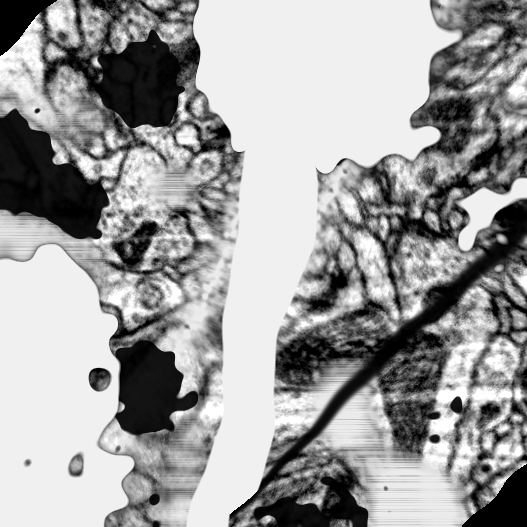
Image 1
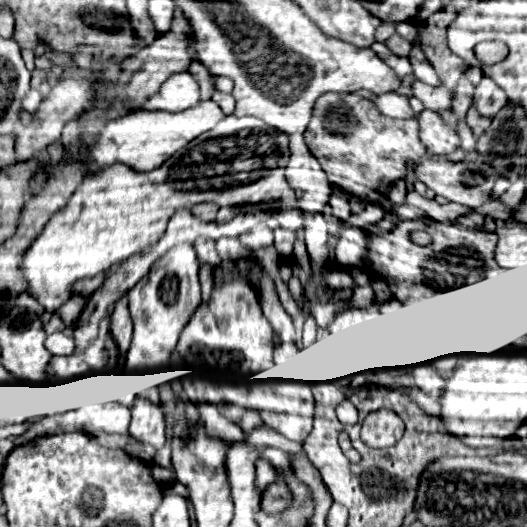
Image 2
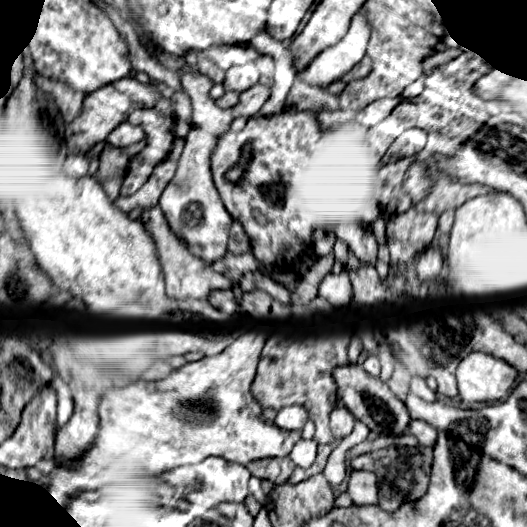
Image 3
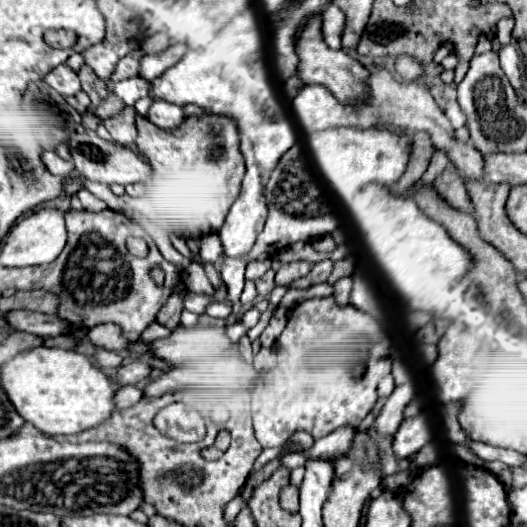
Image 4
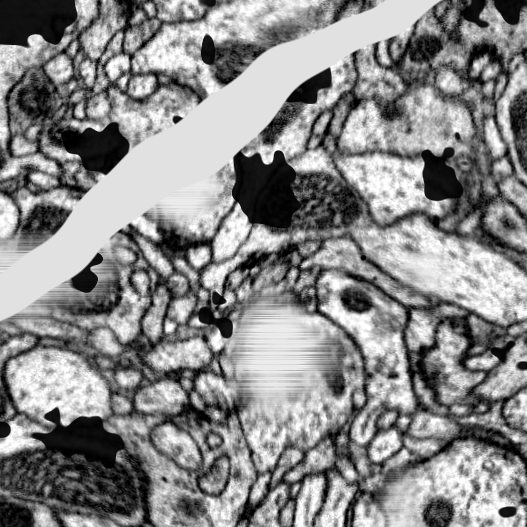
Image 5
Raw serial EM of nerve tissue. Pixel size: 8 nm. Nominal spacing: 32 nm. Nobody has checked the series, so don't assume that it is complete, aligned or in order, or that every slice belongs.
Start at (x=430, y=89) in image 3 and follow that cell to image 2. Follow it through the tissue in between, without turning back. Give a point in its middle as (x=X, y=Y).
(x=377, y=498)

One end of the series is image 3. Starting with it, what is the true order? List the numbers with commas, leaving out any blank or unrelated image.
3, 5, 4, 2, 1

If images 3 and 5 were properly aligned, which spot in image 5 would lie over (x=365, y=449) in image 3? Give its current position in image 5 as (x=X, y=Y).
(x=69, y=102)

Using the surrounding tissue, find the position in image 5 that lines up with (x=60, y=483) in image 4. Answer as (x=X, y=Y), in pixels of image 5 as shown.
(x=47, y=472)

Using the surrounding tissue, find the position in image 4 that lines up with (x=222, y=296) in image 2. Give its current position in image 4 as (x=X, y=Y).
(x=326, y=306)

